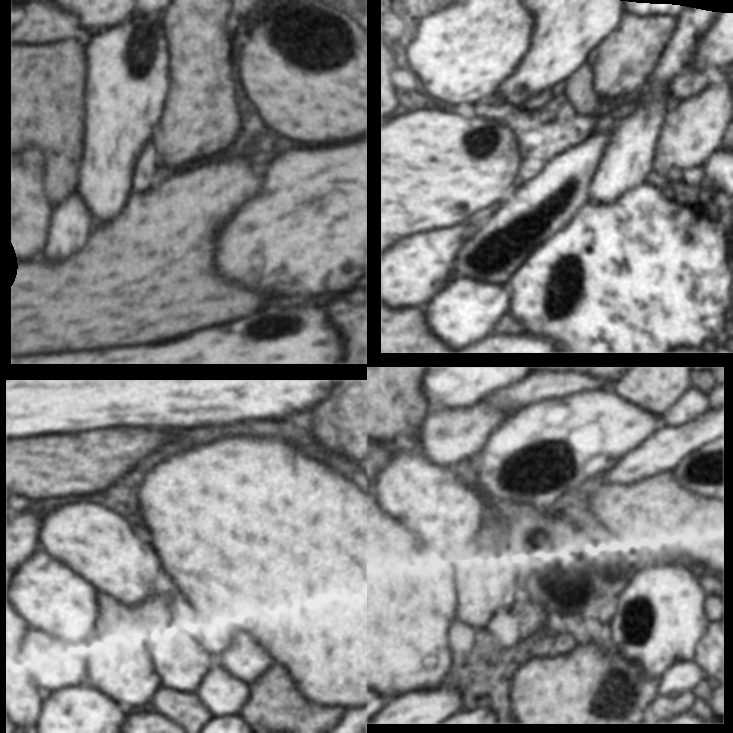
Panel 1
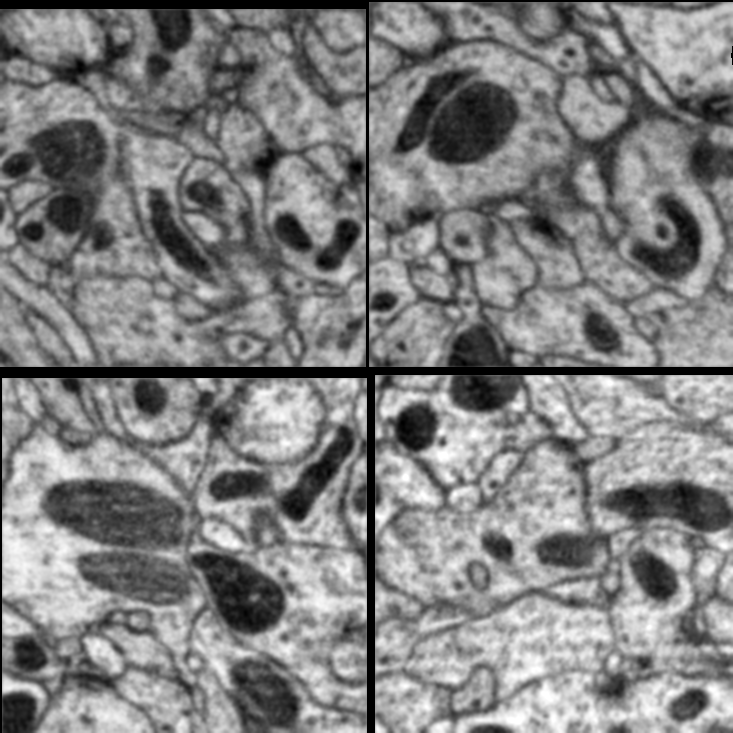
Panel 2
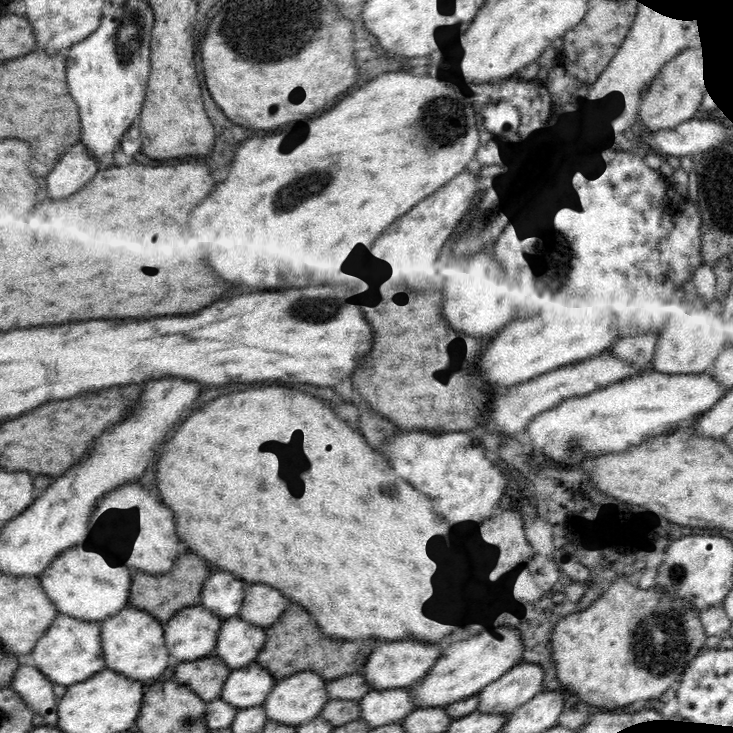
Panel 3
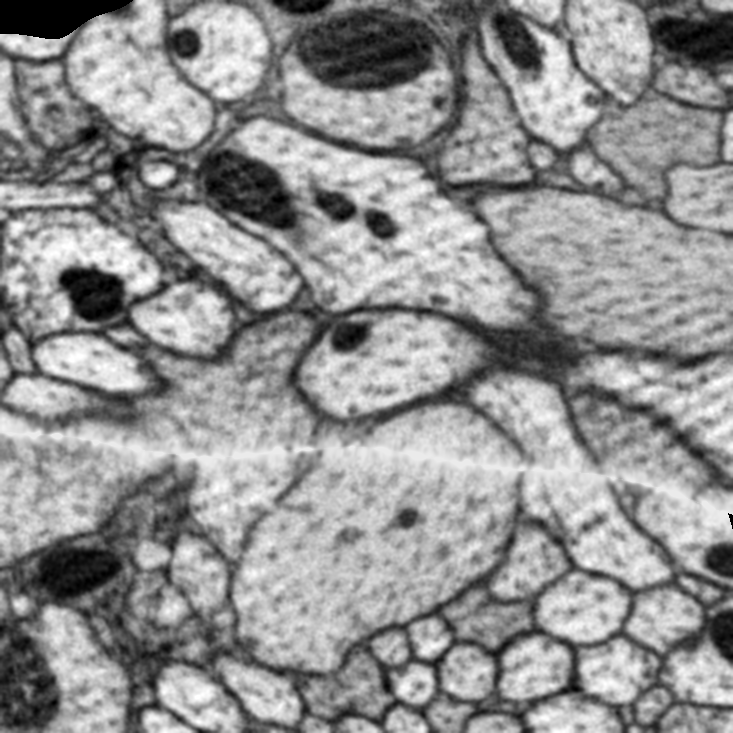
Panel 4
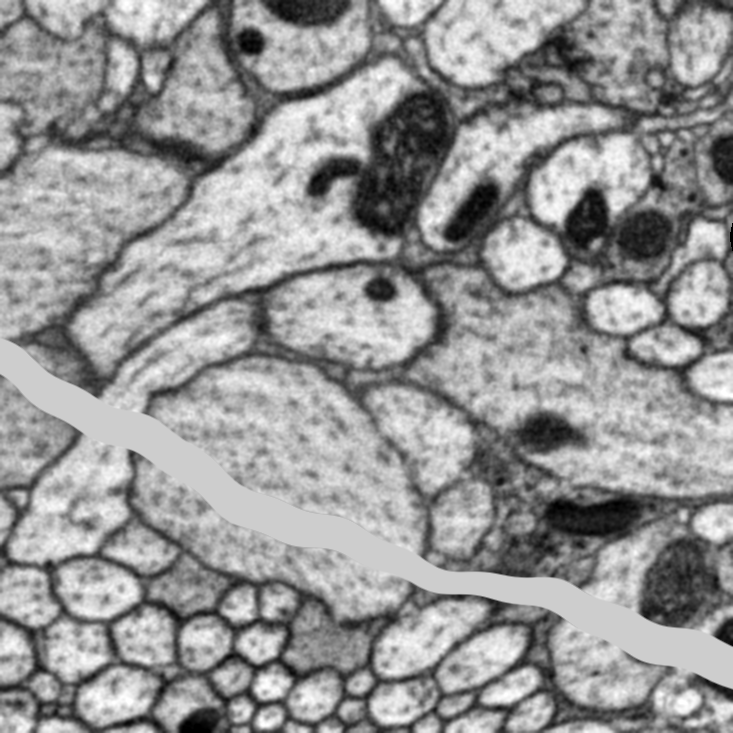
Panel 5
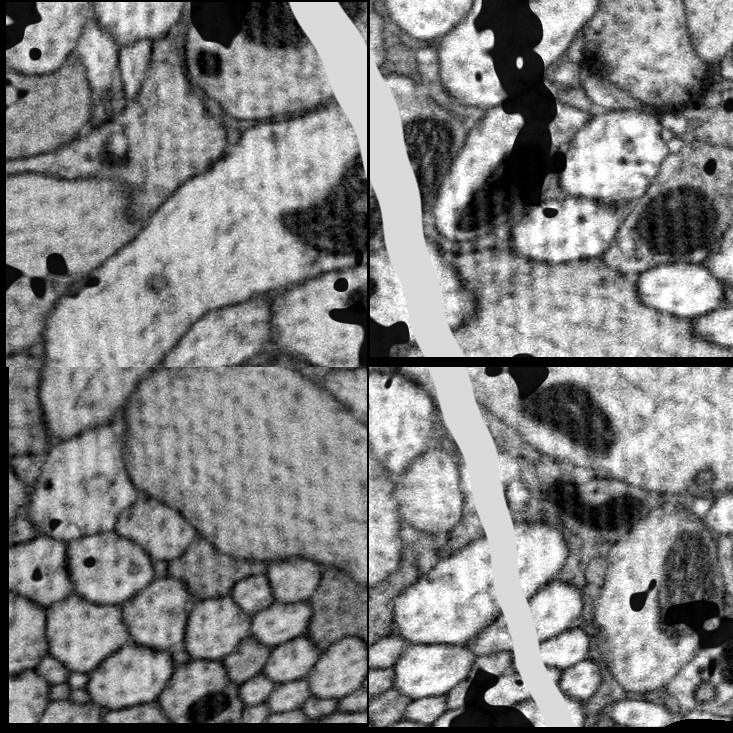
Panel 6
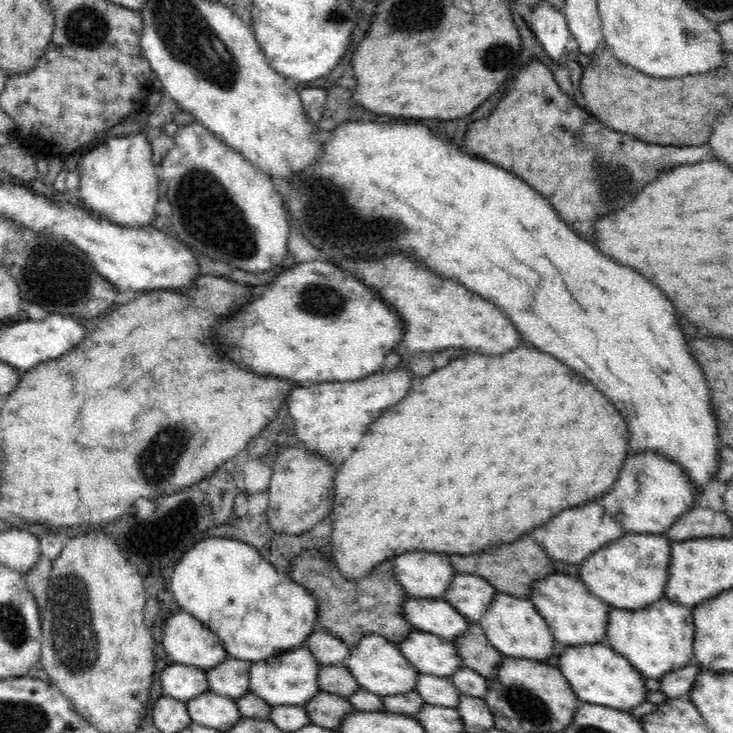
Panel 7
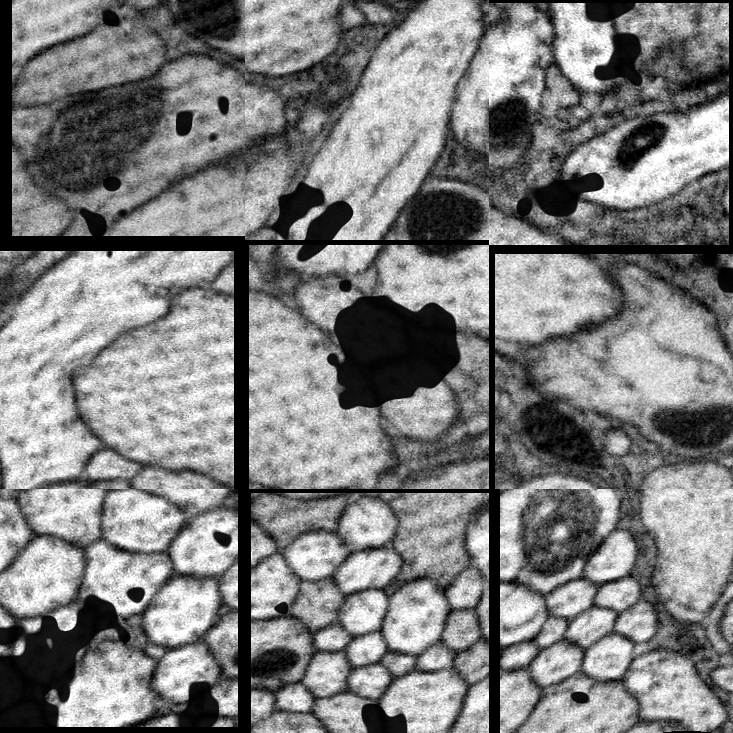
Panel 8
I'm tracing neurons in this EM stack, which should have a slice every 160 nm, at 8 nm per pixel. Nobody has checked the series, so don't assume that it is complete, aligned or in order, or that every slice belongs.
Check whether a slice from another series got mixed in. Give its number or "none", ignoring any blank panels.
2

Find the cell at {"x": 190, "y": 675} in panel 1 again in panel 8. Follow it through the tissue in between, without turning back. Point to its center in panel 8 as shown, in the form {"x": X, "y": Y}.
{"x": 266, "y": 593}

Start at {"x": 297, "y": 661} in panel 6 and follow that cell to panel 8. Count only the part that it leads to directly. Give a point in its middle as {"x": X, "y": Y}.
{"x": 363, "y": 613}

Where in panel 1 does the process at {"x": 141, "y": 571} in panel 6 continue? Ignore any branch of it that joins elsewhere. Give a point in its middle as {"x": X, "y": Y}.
{"x": 48, "y": 596}

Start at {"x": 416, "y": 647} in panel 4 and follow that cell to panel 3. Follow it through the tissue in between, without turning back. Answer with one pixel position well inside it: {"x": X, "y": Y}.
{"x": 223, "y": 595}

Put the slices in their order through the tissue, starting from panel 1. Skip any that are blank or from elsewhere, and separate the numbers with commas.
1, 3, 4, 5, 6, 7, 8

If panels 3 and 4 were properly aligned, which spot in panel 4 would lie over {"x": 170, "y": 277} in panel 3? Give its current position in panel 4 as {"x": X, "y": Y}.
{"x": 523, "y": 292}

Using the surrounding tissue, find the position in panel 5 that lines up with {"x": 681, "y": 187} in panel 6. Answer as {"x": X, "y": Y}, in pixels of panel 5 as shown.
{"x": 652, "y": 201}

